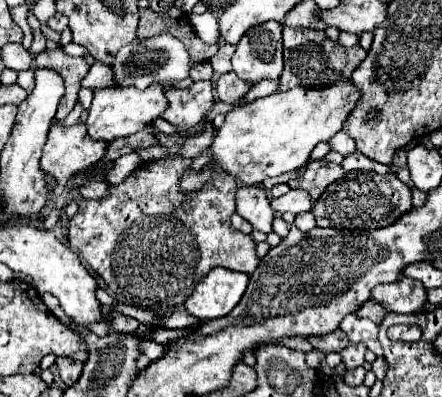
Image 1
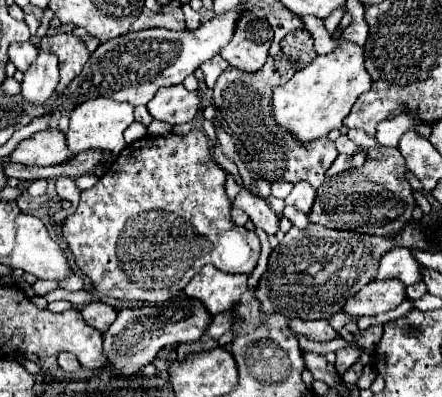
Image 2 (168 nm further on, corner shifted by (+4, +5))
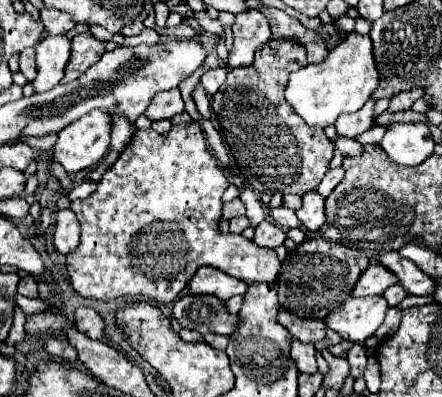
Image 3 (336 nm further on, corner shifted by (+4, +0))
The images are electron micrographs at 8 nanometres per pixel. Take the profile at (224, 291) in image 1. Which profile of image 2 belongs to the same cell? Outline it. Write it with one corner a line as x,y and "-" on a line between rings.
206,265
202,273
192,277
184,289
186,297
194,297
204,303
210,315
218,315
234,309
240,303
242,293
248,289
248,275
230,275

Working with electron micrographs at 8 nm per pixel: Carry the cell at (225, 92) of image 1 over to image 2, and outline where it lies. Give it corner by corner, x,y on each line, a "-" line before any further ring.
286,55
268,57
266,65
260,71
246,73
238,71
234,67
228,67
214,85
214,103
218,107
220,119
226,121
226,125
232,129
234,137
244,147
250,169
256,177
266,181
308,181
314,189
322,185
326,169
332,165
334,157
338,157
334,143
328,137
322,137
318,141
298,145
294,143
294,137
286,133
284,129
278,129
270,117
270,93
274,85
286,83
296,73
294,65
290,65

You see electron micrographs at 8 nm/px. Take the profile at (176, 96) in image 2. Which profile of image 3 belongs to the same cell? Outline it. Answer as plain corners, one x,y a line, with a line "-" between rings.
174,88
174,90
170,90
170,92
158,92
158,94
150,100
144,116
150,118
152,122
164,120
164,118
170,120
174,114
180,114
182,110
184,110
184,102
182,102
180,90

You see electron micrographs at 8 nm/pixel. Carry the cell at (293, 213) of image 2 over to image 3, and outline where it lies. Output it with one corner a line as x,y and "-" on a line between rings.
286,206
270,208
268,216
270,216
270,218
274,220
274,224
280,226
280,228
298,228
298,226
300,226
300,222
298,222
298,218
296,218
296,212
290,210
290,208
286,208

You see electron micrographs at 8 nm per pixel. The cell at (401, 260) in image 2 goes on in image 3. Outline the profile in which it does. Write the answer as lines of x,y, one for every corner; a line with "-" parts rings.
370,264
358,278
352,296
380,296
382,290
394,284
394,274
390,274
384,266

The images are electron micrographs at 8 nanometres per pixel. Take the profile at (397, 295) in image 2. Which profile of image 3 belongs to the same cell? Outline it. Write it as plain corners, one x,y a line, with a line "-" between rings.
350,296
334,312
330,312
324,322
328,324
328,328
338,332
342,340
362,344
382,324
384,314
386,314
386,300
382,296
374,298

